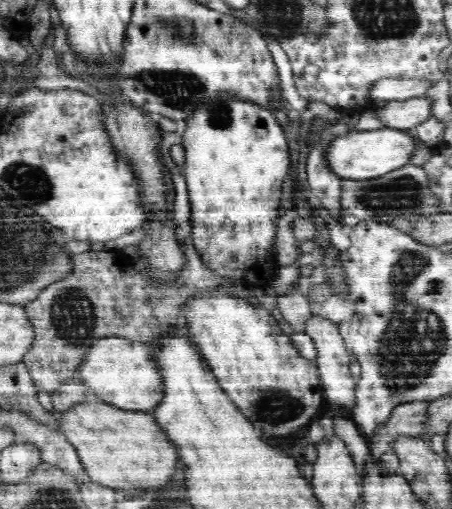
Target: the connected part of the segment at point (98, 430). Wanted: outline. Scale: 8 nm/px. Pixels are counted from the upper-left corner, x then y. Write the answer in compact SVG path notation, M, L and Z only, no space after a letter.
M91 398L60 414L56 428L77 448L79 460L89 478L95 484L107 484L109 488L161 488L169 482L175 464L179 462L177 448L147 412L131 412Z

